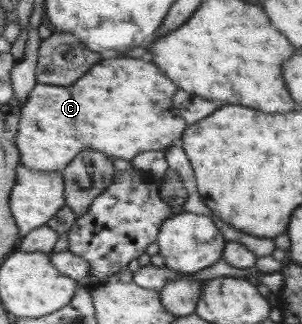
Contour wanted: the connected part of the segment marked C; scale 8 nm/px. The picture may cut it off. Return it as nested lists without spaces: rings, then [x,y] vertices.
[[[107,55],[72,86],[38,82],[31,91],[25,106],[21,109],[17,146],[21,151],[21,163],[35,170],[55,172],[65,170],[80,152],[88,147],[100,149],[113,159],[132,161],[148,151],[170,149],[181,143],[184,133],[190,127],[175,105],[178,83],[160,71],[158,65],[134,57]]]

